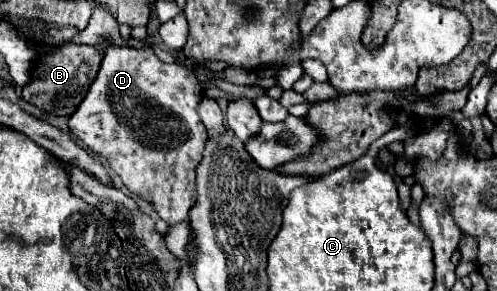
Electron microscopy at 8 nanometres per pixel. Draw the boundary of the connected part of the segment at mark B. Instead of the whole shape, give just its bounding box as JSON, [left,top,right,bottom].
[22,37,114,117]

